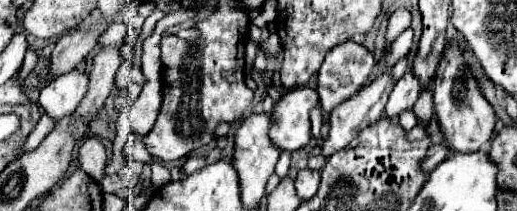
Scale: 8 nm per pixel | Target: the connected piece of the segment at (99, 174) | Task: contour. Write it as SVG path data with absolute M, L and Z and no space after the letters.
M88 137L82 147L80 147L80 169L86 171L94 181L102 181L106 177L106 147L102 139L98 137Z

